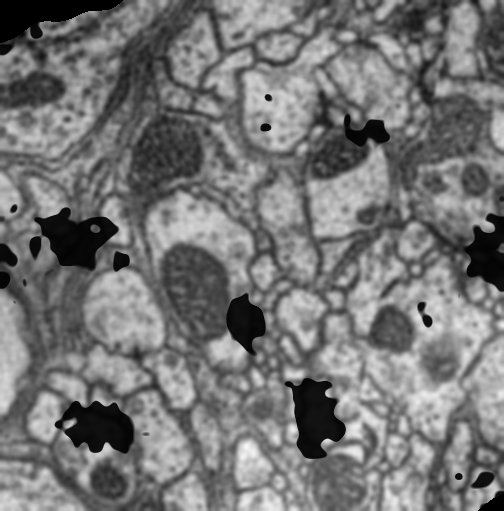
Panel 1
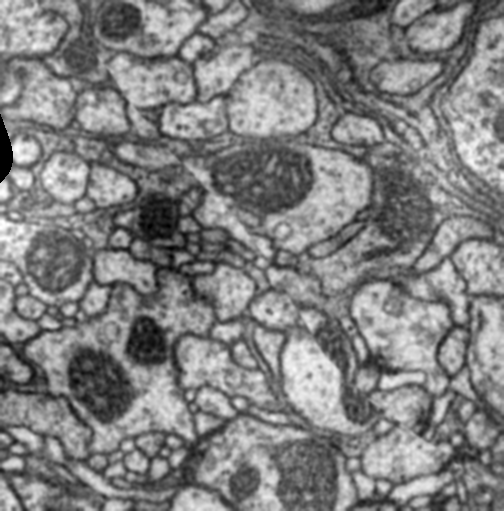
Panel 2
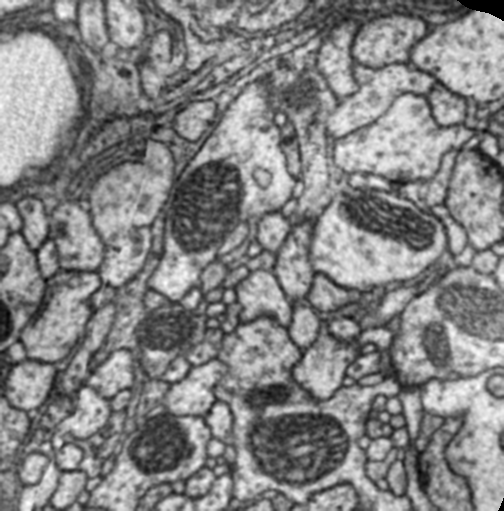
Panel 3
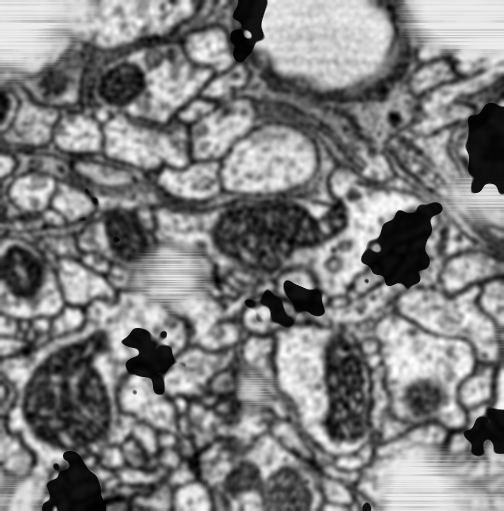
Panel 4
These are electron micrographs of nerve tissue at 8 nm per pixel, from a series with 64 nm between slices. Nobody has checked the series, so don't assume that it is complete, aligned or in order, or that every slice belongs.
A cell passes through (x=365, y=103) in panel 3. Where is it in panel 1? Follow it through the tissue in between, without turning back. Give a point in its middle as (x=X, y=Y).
(x=223, y=80)

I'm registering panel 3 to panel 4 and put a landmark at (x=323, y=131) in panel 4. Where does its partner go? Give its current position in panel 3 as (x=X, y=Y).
(x=116, y=148)

